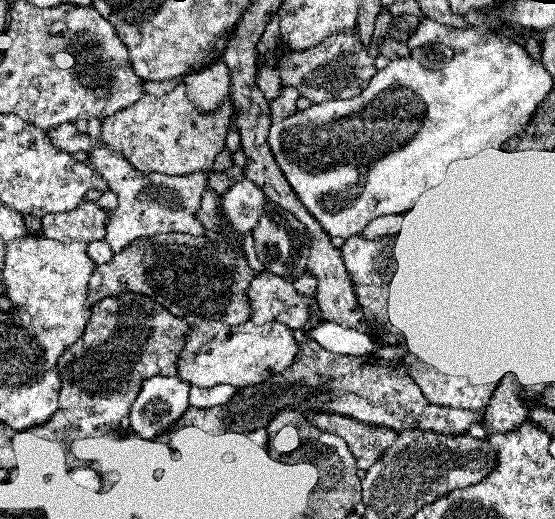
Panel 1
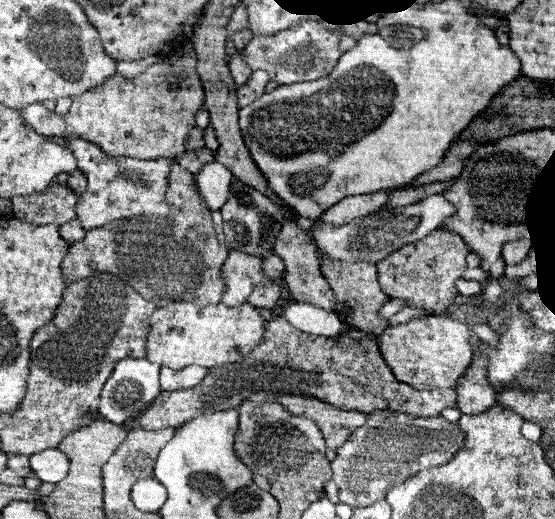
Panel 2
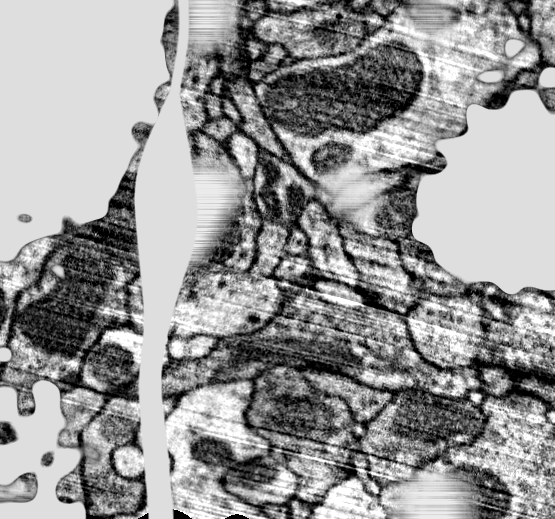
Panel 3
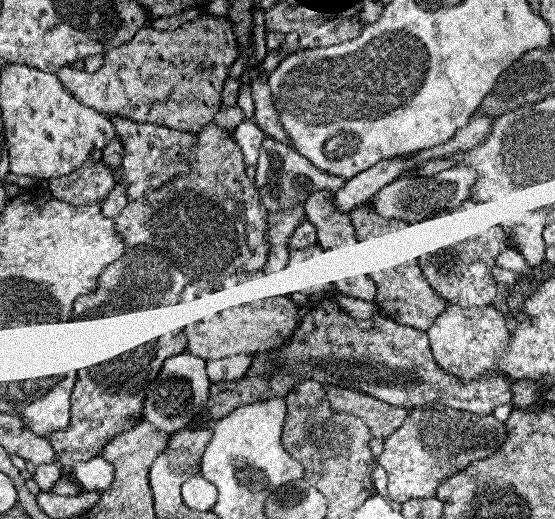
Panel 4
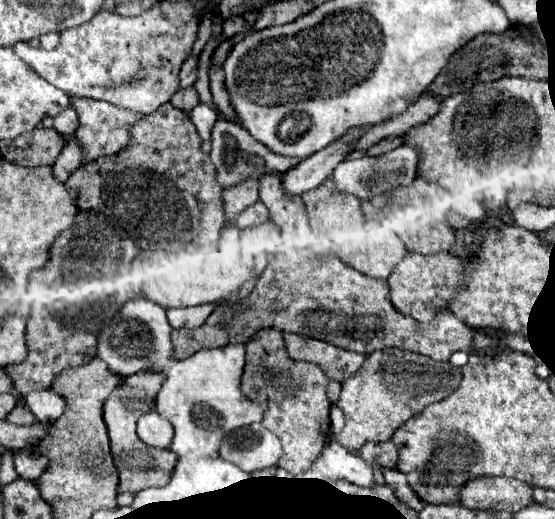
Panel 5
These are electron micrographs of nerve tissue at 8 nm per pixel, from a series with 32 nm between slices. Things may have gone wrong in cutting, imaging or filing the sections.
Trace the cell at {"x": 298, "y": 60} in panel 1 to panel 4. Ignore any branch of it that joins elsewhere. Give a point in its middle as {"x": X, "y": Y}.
{"x": 321, "y": 25}

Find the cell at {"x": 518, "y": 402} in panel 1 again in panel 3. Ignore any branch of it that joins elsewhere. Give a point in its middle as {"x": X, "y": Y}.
{"x": 497, "y": 382}

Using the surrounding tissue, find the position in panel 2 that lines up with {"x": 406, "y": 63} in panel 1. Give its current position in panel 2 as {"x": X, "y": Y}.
{"x": 375, "y": 43}

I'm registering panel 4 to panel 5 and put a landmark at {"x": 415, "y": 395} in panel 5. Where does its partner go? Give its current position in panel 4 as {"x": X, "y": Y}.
{"x": 458, "y": 452}

